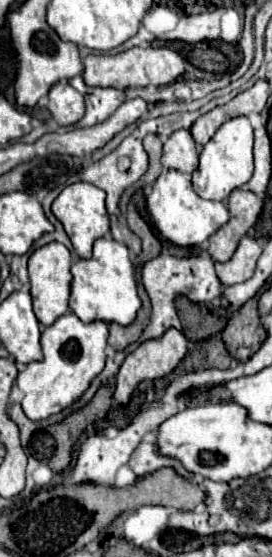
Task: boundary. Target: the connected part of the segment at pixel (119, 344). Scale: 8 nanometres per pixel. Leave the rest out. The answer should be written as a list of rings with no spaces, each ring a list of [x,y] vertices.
[[[141,297],[141,301],[143,301],[143,307],[131,325],[127,325],[127,327],[115,325],[115,323],[109,325],[109,345],[115,351],[123,351],[127,345],[135,343],[141,337],[143,329],[147,327],[149,317],[151,317],[151,301],[149,301],[149,297]]]

